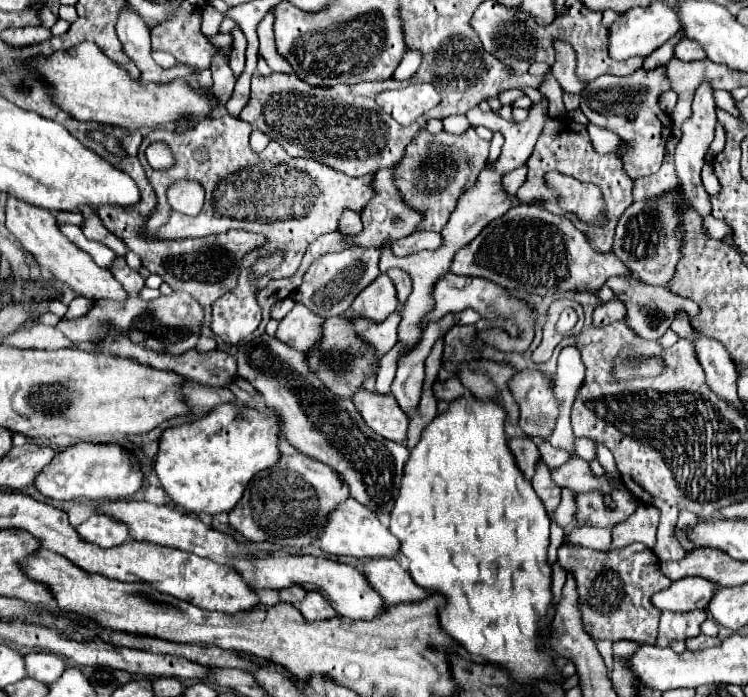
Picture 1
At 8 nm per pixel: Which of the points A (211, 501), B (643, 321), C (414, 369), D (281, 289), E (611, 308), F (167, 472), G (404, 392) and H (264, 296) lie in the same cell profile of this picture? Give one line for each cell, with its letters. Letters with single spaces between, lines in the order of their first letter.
A F
B
C G
D H
E

